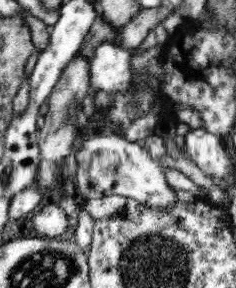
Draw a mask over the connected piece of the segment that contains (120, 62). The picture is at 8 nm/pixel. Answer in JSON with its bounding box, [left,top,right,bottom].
[81,30,157,120]

